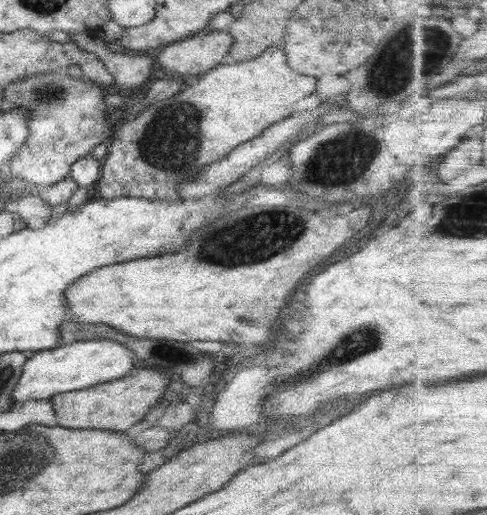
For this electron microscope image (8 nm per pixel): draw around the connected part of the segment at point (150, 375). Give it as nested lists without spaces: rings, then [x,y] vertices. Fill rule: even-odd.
[[[135,367],[129,375],[99,383],[87,389],[55,394],[50,400],[57,417],[57,426],[71,429],[98,429],[124,432],[144,419],[151,407],[163,400],[167,394],[169,377],[159,371]]]

